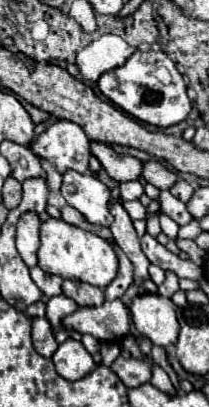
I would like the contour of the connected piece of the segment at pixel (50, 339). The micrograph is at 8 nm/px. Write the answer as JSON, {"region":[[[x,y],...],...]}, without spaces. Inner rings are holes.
{"region":[[[31,318],[31,336],[33,336],[33,346],[35,346],[35,350],[37,350],[41,356],[51,358],[59,344],[55,342],[53,328],[51,328],[51,324],[49,324],[47,318]]]}

